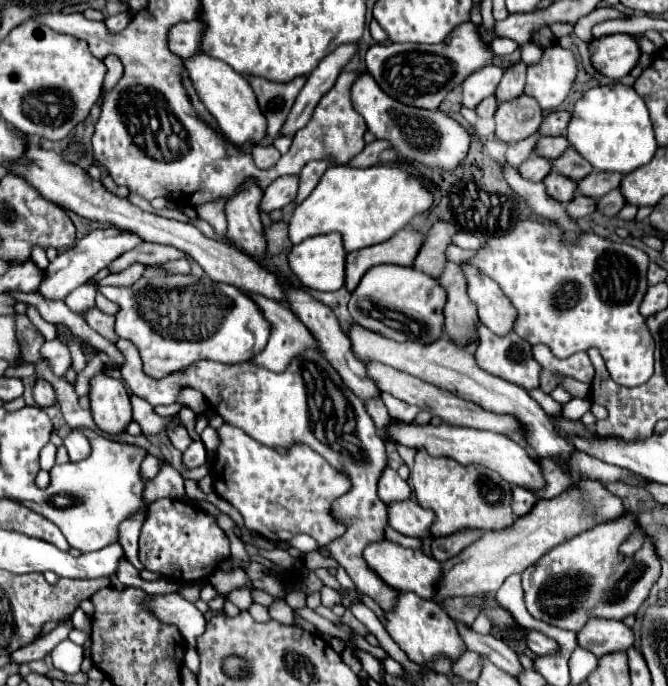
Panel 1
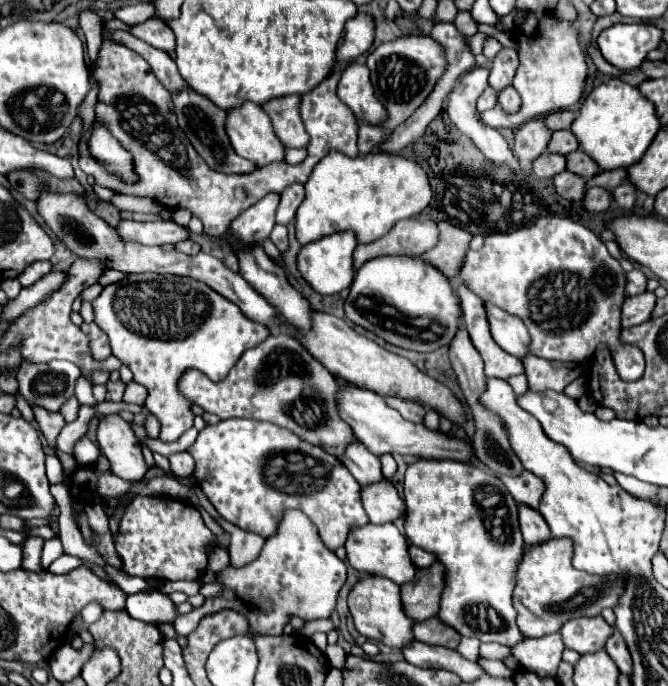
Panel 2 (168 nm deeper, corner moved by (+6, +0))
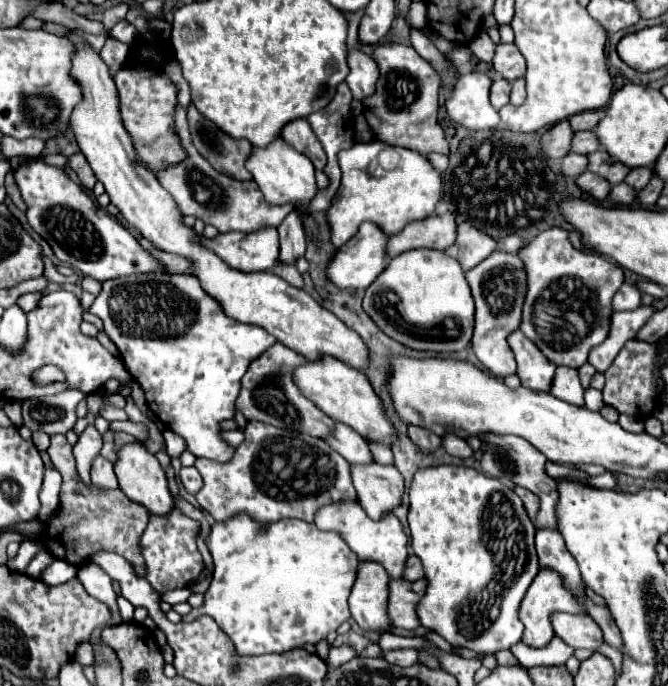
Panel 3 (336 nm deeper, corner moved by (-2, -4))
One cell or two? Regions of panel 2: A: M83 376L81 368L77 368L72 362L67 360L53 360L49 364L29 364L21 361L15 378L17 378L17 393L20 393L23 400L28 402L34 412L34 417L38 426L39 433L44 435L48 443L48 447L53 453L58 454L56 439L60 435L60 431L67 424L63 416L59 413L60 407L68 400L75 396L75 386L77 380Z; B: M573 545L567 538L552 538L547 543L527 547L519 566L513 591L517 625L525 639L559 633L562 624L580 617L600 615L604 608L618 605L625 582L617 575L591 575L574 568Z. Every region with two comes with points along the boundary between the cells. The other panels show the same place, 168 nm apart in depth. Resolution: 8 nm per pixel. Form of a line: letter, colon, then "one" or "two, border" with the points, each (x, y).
A: two, border (33, 409), (39, 405), (58, 413)
B: one

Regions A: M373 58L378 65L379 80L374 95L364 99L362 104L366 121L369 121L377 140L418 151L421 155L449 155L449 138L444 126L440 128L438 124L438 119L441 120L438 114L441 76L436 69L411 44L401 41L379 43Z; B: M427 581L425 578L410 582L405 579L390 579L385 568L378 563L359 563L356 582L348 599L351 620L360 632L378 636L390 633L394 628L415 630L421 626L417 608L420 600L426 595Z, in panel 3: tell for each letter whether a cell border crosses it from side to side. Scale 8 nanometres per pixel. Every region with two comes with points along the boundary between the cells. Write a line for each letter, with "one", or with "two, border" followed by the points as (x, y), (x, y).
A: one
B: two, border (390, 579), (388, 615), (395, 627)

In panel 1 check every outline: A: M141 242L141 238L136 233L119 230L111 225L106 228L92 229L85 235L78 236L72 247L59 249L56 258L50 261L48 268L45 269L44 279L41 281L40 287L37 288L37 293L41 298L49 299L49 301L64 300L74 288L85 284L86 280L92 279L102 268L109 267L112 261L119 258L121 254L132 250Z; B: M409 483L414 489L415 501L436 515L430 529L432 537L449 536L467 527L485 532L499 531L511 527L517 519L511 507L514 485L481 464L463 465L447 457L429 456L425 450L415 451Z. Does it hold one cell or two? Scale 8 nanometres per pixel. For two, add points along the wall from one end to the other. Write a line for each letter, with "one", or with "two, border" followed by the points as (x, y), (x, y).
A: one
B: one

